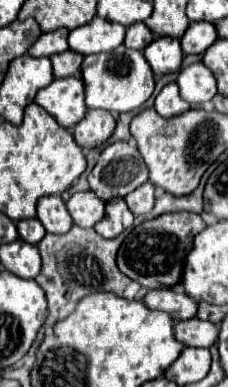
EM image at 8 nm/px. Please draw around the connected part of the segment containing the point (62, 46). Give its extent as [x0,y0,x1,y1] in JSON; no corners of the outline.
[29,28,69,58]

